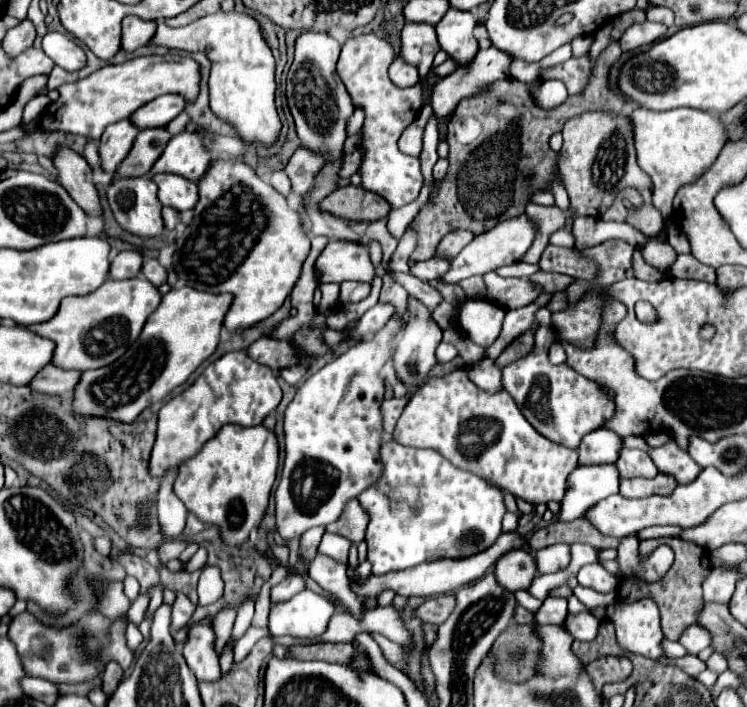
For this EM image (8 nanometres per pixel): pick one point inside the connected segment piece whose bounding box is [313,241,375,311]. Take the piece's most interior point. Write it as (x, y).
(340, 260)

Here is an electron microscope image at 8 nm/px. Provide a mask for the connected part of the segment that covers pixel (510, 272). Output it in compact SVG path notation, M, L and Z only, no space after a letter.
M515 263L511 267L499 267L495 273L501 277L517 277L517 279L527 279L529 275L537 273L539 265L529 265L529 263Z

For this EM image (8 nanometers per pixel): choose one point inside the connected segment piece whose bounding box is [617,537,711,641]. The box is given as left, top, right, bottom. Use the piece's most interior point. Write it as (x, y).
(678, 594)

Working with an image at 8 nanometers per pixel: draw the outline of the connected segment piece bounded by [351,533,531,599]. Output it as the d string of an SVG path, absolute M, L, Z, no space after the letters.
M501 533L499 539L489 549L485 549L485 551L481 551L477 555L471 555L471 557L465 557L465 559L441 559L441 561L433 561L433 563L423 563L423 565L417 565L413 569L407 569L407 571L385 573L381 577L373 577L371 575L365 581L353 581L351 583L351 591L359 599L377 599L385 589L391 589L391 591L395 591L397 595L403 595L403 597L433 597L433 595L441 595L441 593L451 593L453 589L483 577L485 571L489 567L493 567L495 561L503 553L507 553L511 549L531 551L529 543L519 533Z

